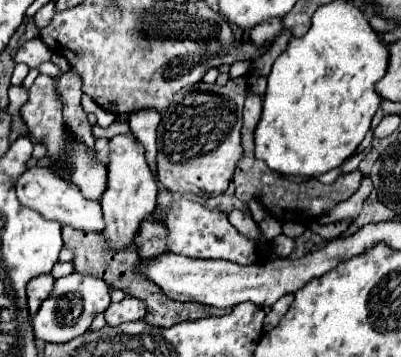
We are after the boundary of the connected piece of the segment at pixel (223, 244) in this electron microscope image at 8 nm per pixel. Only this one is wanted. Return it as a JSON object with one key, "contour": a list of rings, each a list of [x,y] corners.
{"contour":[[[176,200],[164,218],[168,226],[168,250],[188,258],[222,258],[236,264],[252,264],[260,260],[258,246],[242,236],[226,218],[226,214],[218,210],[208,210],[198,202]]]}

